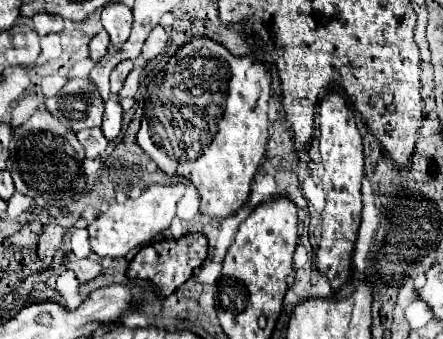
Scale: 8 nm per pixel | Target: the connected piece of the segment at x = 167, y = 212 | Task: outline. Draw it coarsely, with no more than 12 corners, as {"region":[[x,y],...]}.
{"region":[[150,185],[90,225],[100,257],[124,257],[176,217],[186,185]]}

